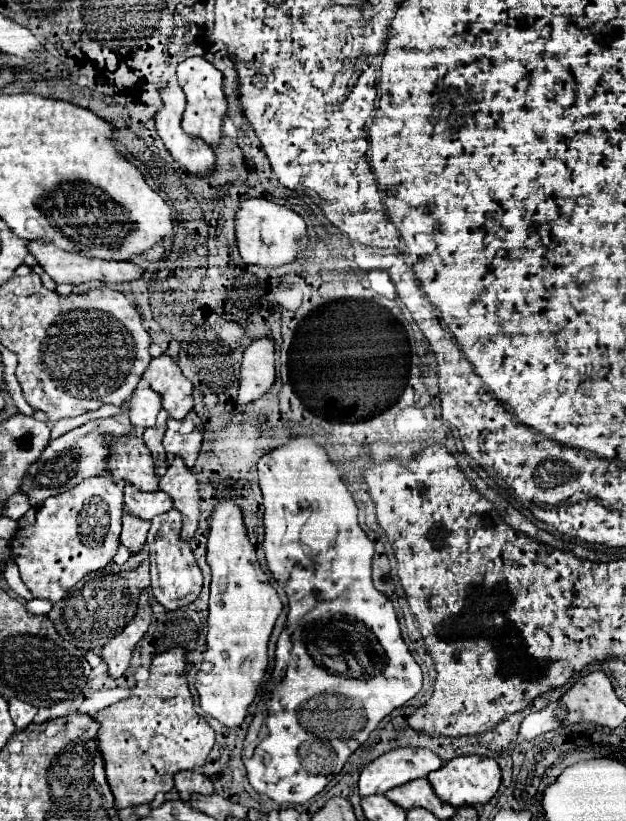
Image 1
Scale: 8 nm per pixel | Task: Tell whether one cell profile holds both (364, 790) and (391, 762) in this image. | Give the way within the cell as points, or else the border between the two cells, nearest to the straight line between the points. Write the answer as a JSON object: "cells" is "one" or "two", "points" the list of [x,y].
{"cells":"one","points":[[378,778]]}

